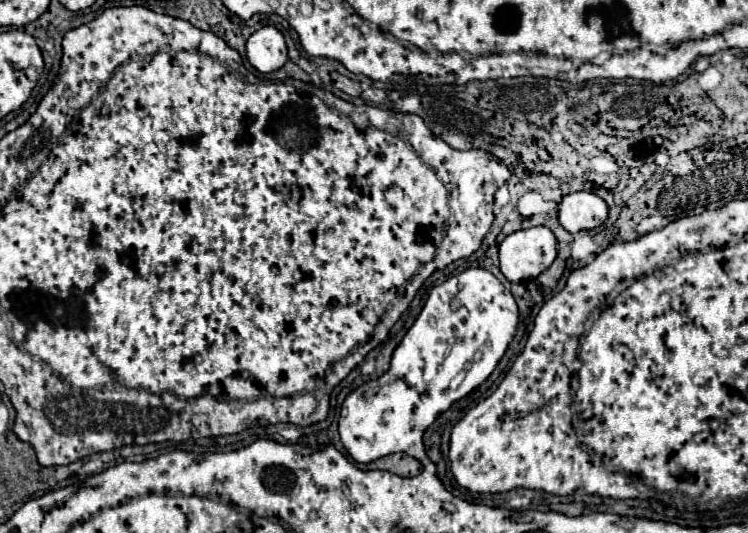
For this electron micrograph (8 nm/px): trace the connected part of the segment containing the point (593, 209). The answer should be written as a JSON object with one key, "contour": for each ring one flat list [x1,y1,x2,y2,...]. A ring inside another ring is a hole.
{"contour":[[584,190,564,196,558,212,558,220,568,232,598,228,600,224,604,224,606,216,608,216,606,202,600,196]]}

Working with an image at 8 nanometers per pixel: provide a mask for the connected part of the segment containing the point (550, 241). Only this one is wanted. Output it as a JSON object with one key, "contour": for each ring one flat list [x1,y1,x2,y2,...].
{"contour":[[546,226,518,230,500,244,500,270,512,284,538,278,556,258,556,238]]}

